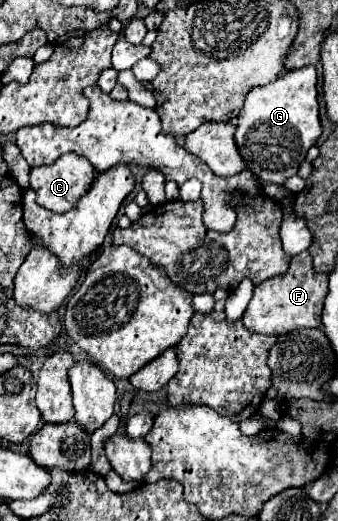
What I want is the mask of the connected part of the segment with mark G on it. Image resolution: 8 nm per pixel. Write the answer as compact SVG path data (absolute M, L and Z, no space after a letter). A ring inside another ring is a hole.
M306 65L300 69L286 71L276 81L254 87L248 91L242 111L238 113L236 145L246 161L246 167L262 181L282 185L290 175L296 175L298 165L304 161L306 151L322 135L318 119L318 89L316 89L316 67Z

